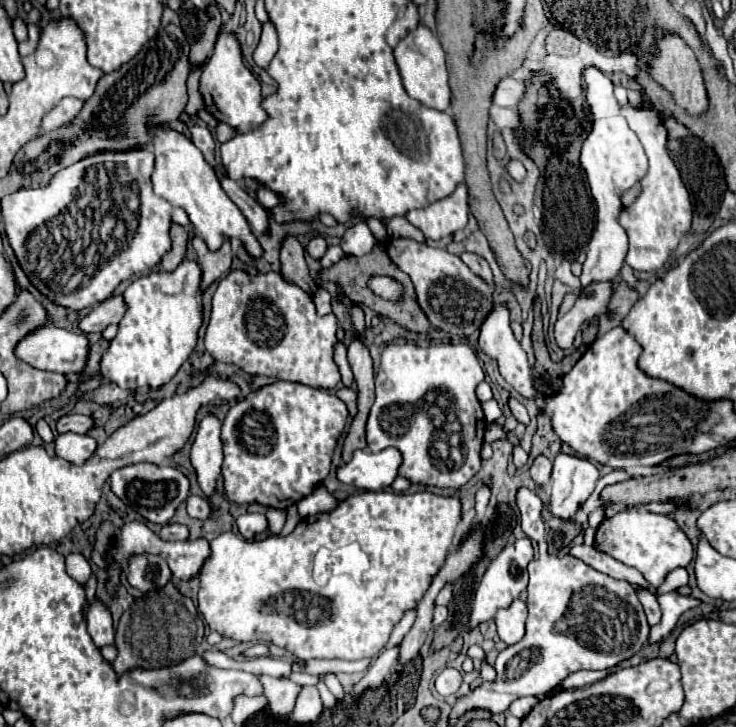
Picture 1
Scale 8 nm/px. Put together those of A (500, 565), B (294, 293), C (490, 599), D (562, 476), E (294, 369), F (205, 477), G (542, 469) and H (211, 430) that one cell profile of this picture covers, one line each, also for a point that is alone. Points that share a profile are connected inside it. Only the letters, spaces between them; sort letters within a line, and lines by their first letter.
A C
B E
D
F H
G

